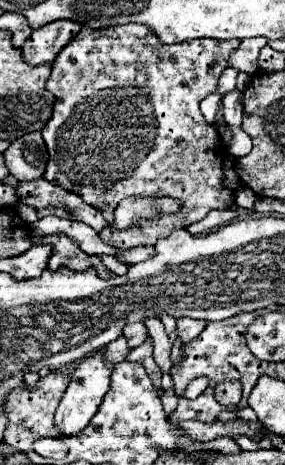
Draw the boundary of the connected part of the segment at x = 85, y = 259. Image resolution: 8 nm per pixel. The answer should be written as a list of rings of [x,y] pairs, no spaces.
[[[30,234],[32,238],[34,238],[34,244],[52,244],[52,256],[50,256],[50,262],[48,262],[48,266],[50,268],[58,268],[60,264],[64,264],[64,266],[68,266],[68,268],[72,268],[72,270],[84,270],[84,268],[90,268],[90,266],[96,266],[98,268],[98,272],[100,274],[110,274],[104,266],[102,266],[102,262],[100,262],[100,258],[98,256],[88,256],[86,252],[82,252],[78,243],[74,242],[72,239],[68,238],[65,234],[53,234],[50,236],[46,236],[46,238],[40,238],[40,236],[34,236],[34,234]]]

